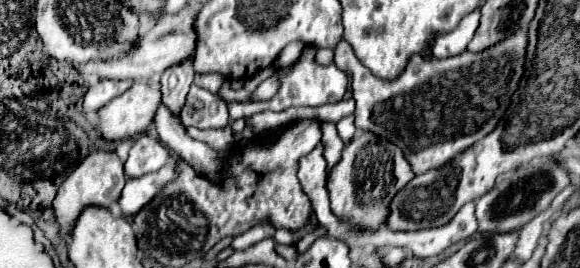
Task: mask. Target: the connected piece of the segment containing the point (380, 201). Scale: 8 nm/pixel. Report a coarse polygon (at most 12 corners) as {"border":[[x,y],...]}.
{"border":[[369,131],[327,175],[331,209],[379,229],[413,177],[399,147]]}

